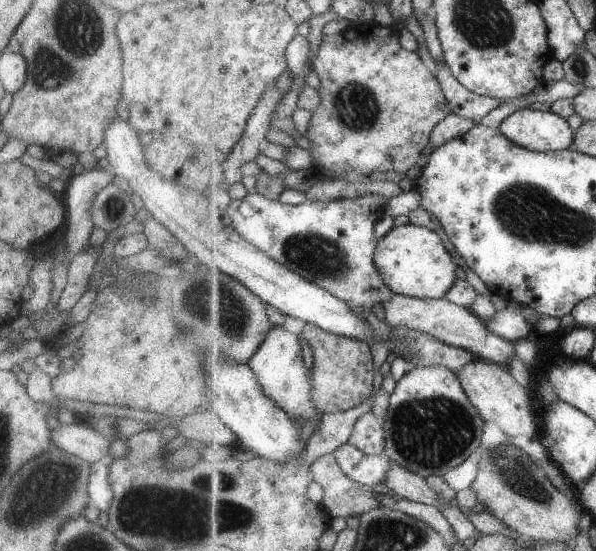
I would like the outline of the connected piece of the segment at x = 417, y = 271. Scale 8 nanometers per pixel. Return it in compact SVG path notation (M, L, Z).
M409 221L394 227L377 245L375 264L385 283L395 294L417 298L439 299L452 290L457 281L455 259L445 249L443 241L432 228L418 226Z

